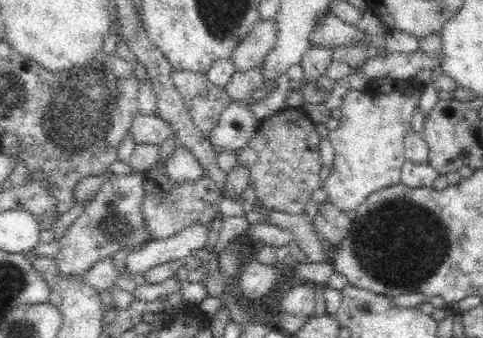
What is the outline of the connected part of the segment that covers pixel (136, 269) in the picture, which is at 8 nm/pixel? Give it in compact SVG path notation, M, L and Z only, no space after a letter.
M196 224L184 228L178 235L159 240L146 241L137 250L127 253L126 274L144 276L153 267L170 261L183 261L192 251L204 249L208 239L208 228Z

